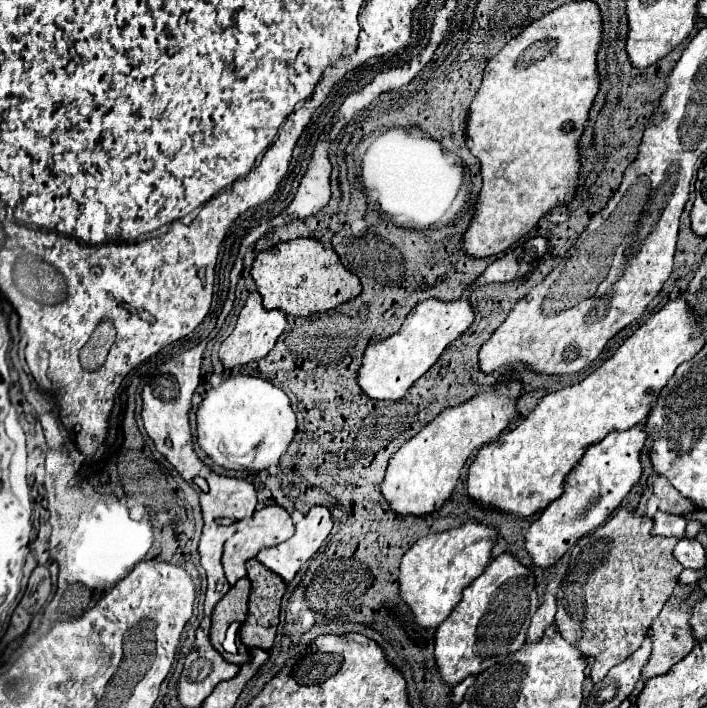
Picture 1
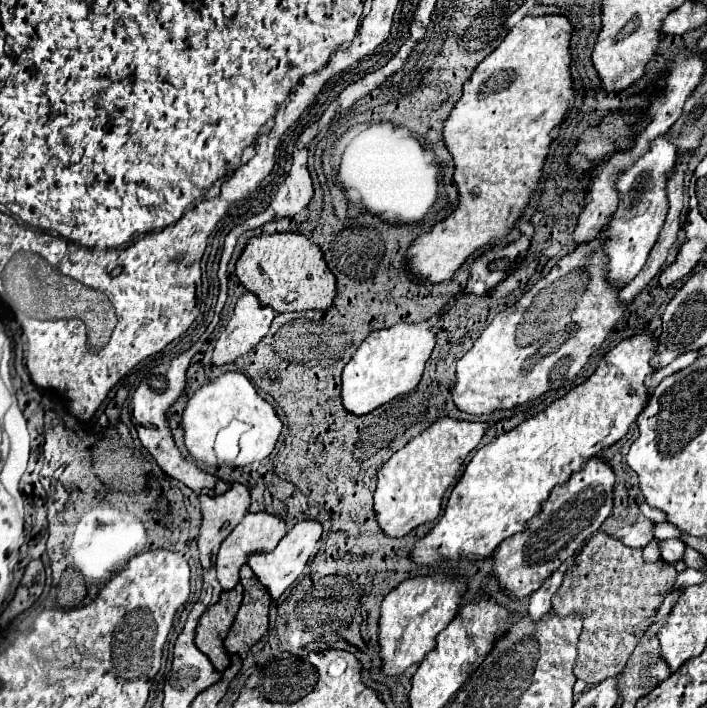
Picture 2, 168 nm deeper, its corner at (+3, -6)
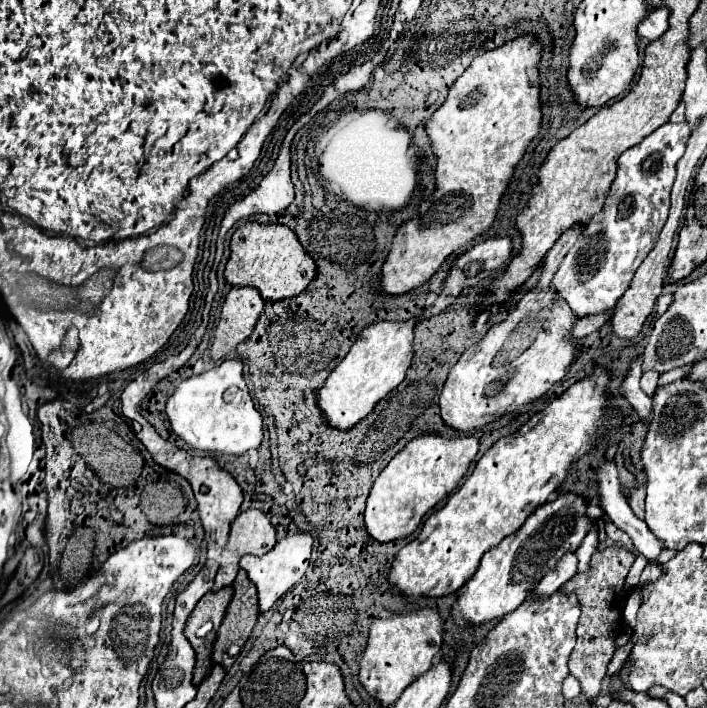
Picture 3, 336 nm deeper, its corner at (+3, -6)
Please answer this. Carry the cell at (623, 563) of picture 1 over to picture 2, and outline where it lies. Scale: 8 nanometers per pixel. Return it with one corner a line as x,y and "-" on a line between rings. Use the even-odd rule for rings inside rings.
598,530
588,544
574,556
572,566
568,566
562,586
552,596
552,610
560,618
568,618
570,614
578,614
584,620
584,628
578,642
578,662
576,662
576,678
594,686
610,676
616,676
624,670
634,646
640,642
644,632
652,626
656,618
656,610
662,604
664,596
674,588
678,570
664,562
662,558
656,562
644,562
640,548
624,546
622,540

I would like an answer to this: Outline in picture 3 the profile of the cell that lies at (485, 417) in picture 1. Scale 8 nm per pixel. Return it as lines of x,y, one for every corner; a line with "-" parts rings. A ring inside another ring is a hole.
424,434
410,440
376,478
364,510
364,526
372,540
392,542
410,536
422,518
442,502
468,472
478,452
478,438
458,436
444,438
438,434

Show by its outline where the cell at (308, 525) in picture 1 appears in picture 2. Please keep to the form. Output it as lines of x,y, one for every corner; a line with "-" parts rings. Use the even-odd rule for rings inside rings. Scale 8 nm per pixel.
304,520
304,522
298,522
282,540
280,544
276,546
274,552
262,552
262,554
252,554
248,558
248,564
250,568
254,570
256,578
268,588
272,600
276,600
304,570
310,554
314,552
316,548
316,542
320,540
320,534
322,534
322,524
318,520

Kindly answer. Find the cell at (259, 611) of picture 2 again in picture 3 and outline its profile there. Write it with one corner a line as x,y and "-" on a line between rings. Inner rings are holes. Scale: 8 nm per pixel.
244,570
238,572
234,580
234,596
228,604
226,616
216,632
216,642
212,650
212,662
220,664
224,670
228,670
234,664
234,658
226,654
226,650
236,644
244,646
260,612
258,612
258,596
256,586
250,582

